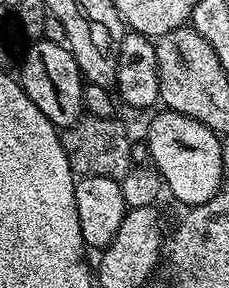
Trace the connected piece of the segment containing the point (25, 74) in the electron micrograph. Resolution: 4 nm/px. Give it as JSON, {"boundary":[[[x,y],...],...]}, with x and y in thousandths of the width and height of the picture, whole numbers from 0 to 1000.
{"boundary":[[[153,135],[131,146],[118,188],[100,198],[100,229],[74,250],[74,278],[96,295],[109,330],[162,358],[162,385],[197,399],[249,441],[323,434],[367,403],[362,302],[371,271],[345,222],[288,156],[227,142]]]}

